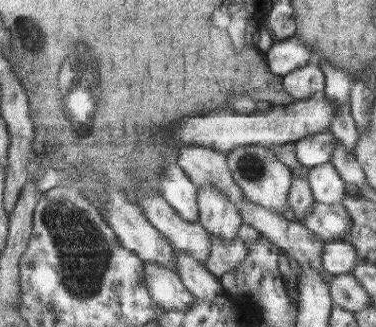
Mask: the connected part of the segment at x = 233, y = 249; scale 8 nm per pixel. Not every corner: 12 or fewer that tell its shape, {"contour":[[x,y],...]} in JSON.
{"contour":[[213,234],[208,266],[219,277],[239,269],[251,252],[243,237]]}

